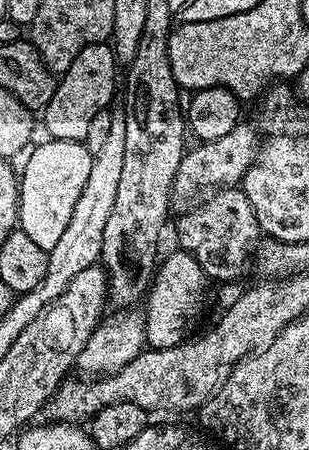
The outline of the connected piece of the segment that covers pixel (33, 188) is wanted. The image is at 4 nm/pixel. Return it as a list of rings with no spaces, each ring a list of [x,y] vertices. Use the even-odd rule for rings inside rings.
[[[47,138],[45,142],[35,146],[31,156],[21,164],[17,226],[49,253],[52,245],[60,241],[76,201],[80,201],[80,193],[88,182],[88,169],[92,169],[92,156],[85,142],[76,139]]]

